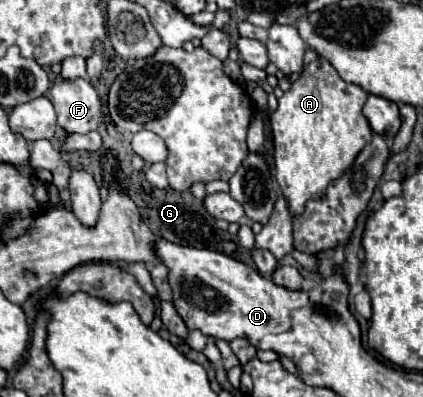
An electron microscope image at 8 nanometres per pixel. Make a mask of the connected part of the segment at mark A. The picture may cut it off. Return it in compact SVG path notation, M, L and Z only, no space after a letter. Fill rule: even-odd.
M317 58L279 98L279 108L271 114L275 176L291 214L301 214L307 200L321 198L329 182L339 178L371 140L373 130L361 114L367 96L359 86L345 84L325 58Z

